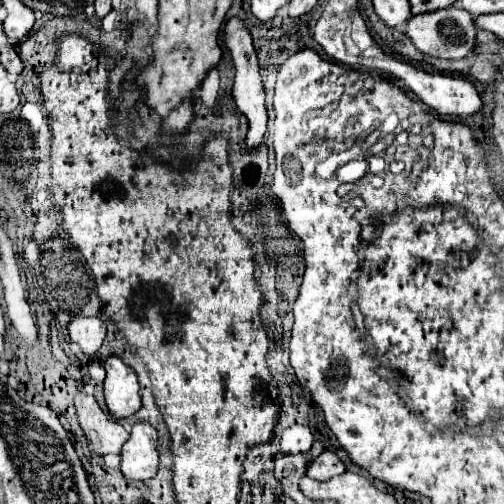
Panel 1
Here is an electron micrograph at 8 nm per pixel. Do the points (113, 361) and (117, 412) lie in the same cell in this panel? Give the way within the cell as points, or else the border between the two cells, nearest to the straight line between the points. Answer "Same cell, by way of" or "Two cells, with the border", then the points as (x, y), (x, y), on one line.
Same cell, by way of (120, 374)

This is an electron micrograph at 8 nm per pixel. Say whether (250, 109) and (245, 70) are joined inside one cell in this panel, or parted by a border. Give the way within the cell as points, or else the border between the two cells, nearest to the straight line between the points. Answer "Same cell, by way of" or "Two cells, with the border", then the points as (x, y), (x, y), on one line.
Same cell, by way of (243, 90)

